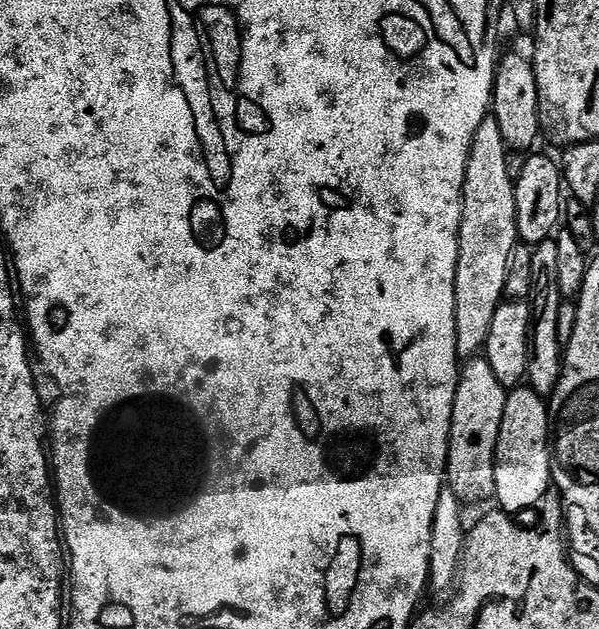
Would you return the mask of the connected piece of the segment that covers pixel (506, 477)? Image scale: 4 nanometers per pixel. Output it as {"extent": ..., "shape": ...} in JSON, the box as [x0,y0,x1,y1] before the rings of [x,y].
{"extent":[495,385,551,515],"shape":[[[527,385],[512,388],[507,395],[505,413],[502,415],[501,433],[495,450],[495,496],[498,506],[510,515],[518,515],[533,506],[535,508],[550,492],[551,447],[550,447],[550,410],[544,396],[537,394]]]}

